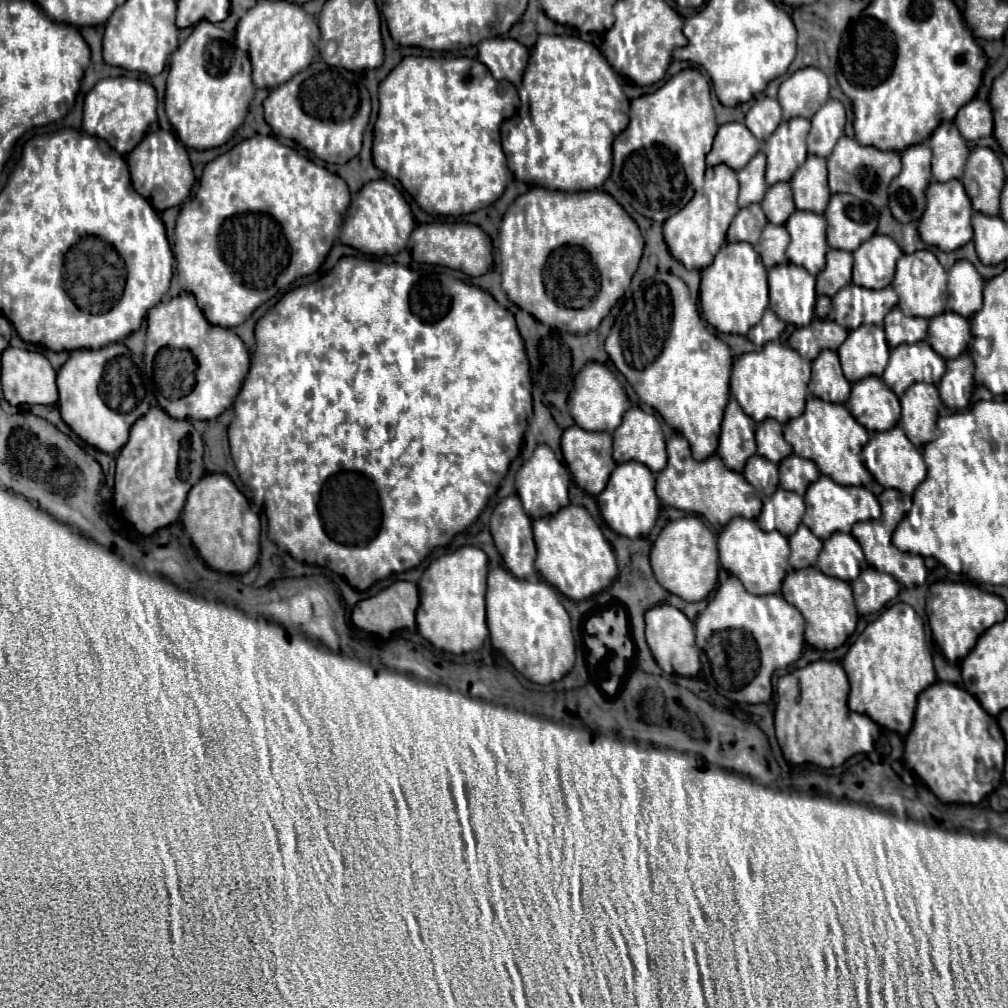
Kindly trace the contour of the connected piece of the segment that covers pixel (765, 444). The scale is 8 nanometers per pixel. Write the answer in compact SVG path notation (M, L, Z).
M763 420L757 424L757 454L765 456L773 464L779 464L785 456L791 454L791 446L783 438L783 426L775 420Z

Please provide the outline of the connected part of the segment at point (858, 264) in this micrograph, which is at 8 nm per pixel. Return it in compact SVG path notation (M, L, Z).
M873 234L853 252L853 284L863 288L885 288L895 276L895 264L903 256L897 242L889 236Z

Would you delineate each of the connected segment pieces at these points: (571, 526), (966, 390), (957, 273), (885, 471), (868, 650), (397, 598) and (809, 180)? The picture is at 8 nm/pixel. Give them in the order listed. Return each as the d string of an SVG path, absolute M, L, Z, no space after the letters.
M569 504L555 516L533 520L533 536L537 544L537 571L563 596L571 600L585 600L605 590L613 582L617 574L617 560L613 548L583 506Z
M967 352L947 362L947 372L937 388L947 408L967 408L973 394L973 360Z
M957 260L949 270L947 306L965 318L971 318L983 304L981 290L983 278L975 266L969 260Z
M895 426L885 432L870 433L867 444L863 444L863 464L871 472L871 480L877 480L883 488L895 488L903 494L913 494L915 488L925 480L925 462L921 452L911 444L905 432Z
M893 604L871 622L843 658L851 694L849 708L869 716L879 726L905 736L913 726L919 692L937 682L931 649L923 634L923 622L909 604Z
M395 582L391 592L381 592L373 598L361 600L351 614L351 620L357 628L387 636L401 628L415 628L415 612L419 606L417 584L413 582Z
M809 154L807 162L803 162L803 166L799 166L795 176L791 178L791 190L795 196L795 206L799 210L823 214L831 196L827 186L825 160L815 154Z

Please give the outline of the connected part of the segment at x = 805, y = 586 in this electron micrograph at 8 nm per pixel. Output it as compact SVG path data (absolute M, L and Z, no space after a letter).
M815 566L803 570L791 570L783 580L783 598L791 602L805 618L805 640L819 650L835 650L855 632L857 610L851 584L839 578L831 578Z

